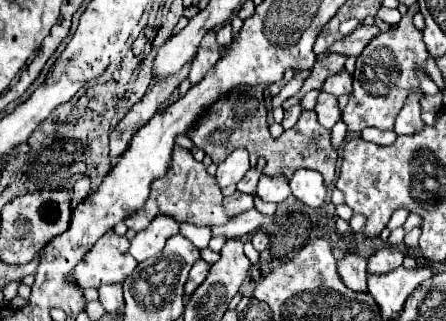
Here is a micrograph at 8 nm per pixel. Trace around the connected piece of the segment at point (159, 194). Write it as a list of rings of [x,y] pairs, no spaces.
[[[174,147],[174,163],[172,163],[170,171],[162,179],[152,183],[150,199],[144,203],[144,207],[140,211],[136,211],[134,215],[128,217],[126,225],[138,233],[138,231],[146,229],[148,223],[158,213],[172,215],[178,223],[186,221],[186,223],[194,223],[194,225],[222,225],[222,223],[230,221],[228,215],[224,215],[222,199],[224,199],[224,195],[222,195],[220,187],[216,185],[214,177],[208,175],[204,163],[196,161],[190,151],[186,151],[182,147]]]

